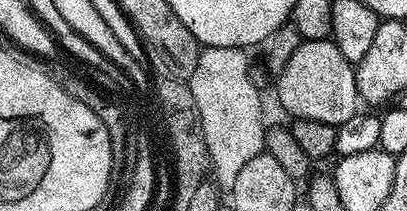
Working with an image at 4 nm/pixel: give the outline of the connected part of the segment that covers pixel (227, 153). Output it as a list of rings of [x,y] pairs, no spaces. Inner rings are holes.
[[[208,46],[200,49],[197,68],[193,68],[193,76],[189,79],[213,178],[215,174],[214,185],[220,191],[223,189],[223,192],[230,192],[233,180],[237,180],[241,168],[245,168],[245,164],[249,164],[253,156],[262,154],[265,150],[263,102],[251,79],[247,54],[246,49],[238,46]]]

